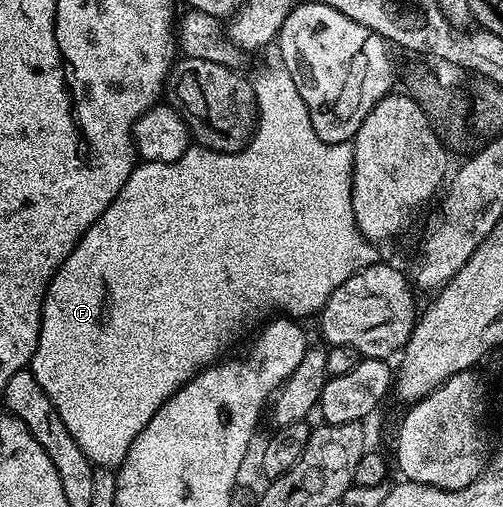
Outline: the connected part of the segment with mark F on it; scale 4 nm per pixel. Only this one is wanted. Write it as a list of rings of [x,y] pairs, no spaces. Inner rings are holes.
[[[274,61],[268,67],[261,68],[256,75],[253,75],[253,86],[255,88],[255,100],[259,102],[259,126],[255,128],[255,136],[242,151],[234,151],[227,155],[223,151],[209,151],[205,147],[192,145],[188,147],[187,152],[180,159],[172,163],[140,162],[135,170],[131,172],[129,181],[125,181],[121,193],[117,193],[117,197],[107,206],[105,213],[101,213],[101,217],[97,217],[97,221],[93,221],[90,229],[79,238],[79,242],[71,250],[69,257],[65,257],[63,264],[55,270],[51,284],[47,286],[47,292],[43,298],[43,316],[39,326],[39,340],[37,341],[35,356],[30,361],[29,370],[37,377],[37,385],[41,385],[41,389],[45,389],[49,401],[53,401],[65,429],[73,437],[73,441],[77,441],[81,453],[85,453],[85,457],[96,468],[118,468],[122,464],[123,458],[129,453],[137,433],[141,433],[141,429],[145,429],[145,425],[149,425],[153,413],[157,413],[157,409],[161,409],[163,402],[173,392],[180,391],[204,367],[211,366],[224,354],[219,345],[223,341],[225,327],[219,327],[219,323],[215,323],[215,319],[213,319],[213,323],[205,323],[205,327],[197,327],[197,325],[201,325],[199,321],[201,321],[201,315],[205,315],[205,311],[201,313],[201,305],[185,305],[183,303],[185,297],[181,297],[181,295],[185,291],[181,291],[181,283],[179,283],[181,255],[185,257],[185,267],[187,267],[191,257],[193,257],[193,261],[195,261],[195,257],[199,257],[199,261],[203,259],[201,251],[205,247],[209,247],[209,249],[215,247],[217,249],[217,245],[219,245],[219,249],[221,249],[221,245],[223,245],[223,251],[225,251],[225,245],[229,243],[229,239],[227,239],[229,233],[223,235],[221,231],[217,231],[217,223],[213,223],[215,227],[211,229],[211,225],[209,225],[209,203],[311,203],[311,217],[307,215],[303,219],[303,227],[295,227],[295,231],[283,233],[281,241],[269,241],[269,237],[273,237],[273,235],[267,233],[265,243],[263,241],[261,243],[251,243],[251,241],[249,243],[247,241],[245,243],[243,241],[241,243],[231,243],[231,253],[227,253],[227,259],[225,259],[225,253],[223,253],[223,265],[227,261],[227,265],[231,265],[231,269],[233,269],[229,273],[239,273],[239,277],[241,277],[241,281],[235,287],[239,291],[235,291],[235,295],[233,295],[237,299],[235,305],[233,305],[235,317],[241,317],[241,313],[243,315],[251,313],[251,320],[255,321],[262,315],[269,317],[274,313],[282,313],[287,317],[300,317],[299,315],[311,315],[314,311],[315,314],[322,312],[331,294],[341,285],[345,285],[345,281],[349,281],[349,277],[353,277],[353,273],[357,273],[377,261],[377,255],[375,255],[376,244],[359,231],[358,223],[354,217],[351,188],[355,175],[356,148],[350,142],[326,144],[325,141],[318,139],[313,131],[313,125],[310,123],[309,109],[306,108],[301,93],[297,91],[293,79],[281,62]],[[305,243],[311,243],[311,247],[317,249],[317,263],[313,263],[313,267],[309,267],[309,275],[311,275],[309,281],[305,281],[303,273],[297,269],[297,267],[303,265],[301,259],[297,257],[297,247],[305,247]],[[259,255],[261,257],[265,255],[265,261],[267,261],[267,265],[261,267],[263,271],[259,269],[257,263],[253,263],[253,259],[259,261]]]

